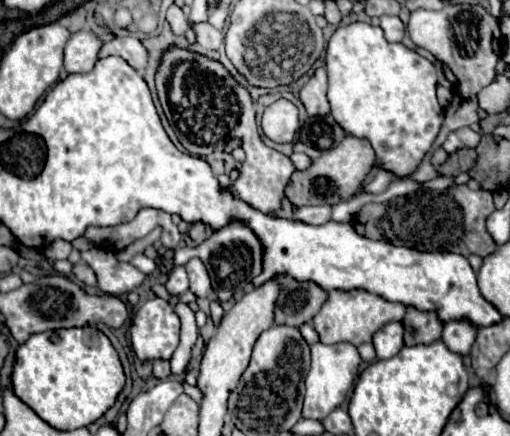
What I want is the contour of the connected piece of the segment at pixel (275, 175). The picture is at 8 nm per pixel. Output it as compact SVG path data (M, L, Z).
M172 46L160 58L160 66L156 70L156 90L170 128L190 154L202 156L202 146L212 146L212 128L228 128L230 138L240 138L246 160L242 162L240 176L234 182L238 198L264 214L280 210L284 188L296 168L288 156L262 142L250 92L240 86L220 62Z

